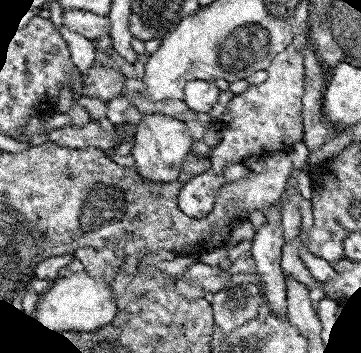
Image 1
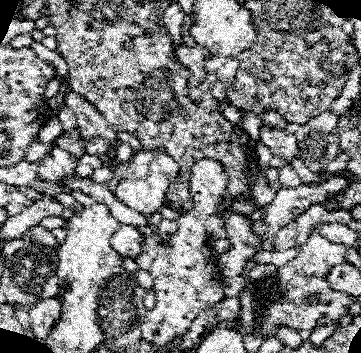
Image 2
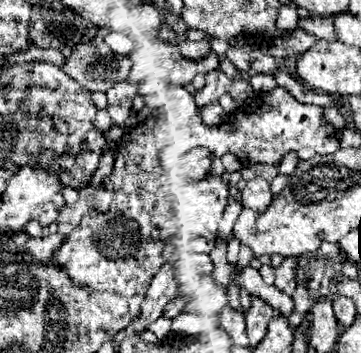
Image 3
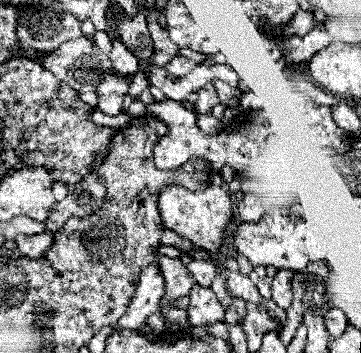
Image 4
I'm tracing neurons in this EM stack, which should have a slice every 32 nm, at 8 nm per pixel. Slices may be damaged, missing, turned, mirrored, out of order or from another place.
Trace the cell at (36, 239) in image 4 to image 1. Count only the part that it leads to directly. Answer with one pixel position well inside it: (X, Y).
(50, 266)

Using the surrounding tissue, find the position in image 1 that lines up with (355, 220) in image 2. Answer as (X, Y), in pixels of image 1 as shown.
(319, 290)

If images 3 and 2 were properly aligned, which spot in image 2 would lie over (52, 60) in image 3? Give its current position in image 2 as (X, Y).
(344, 98)

